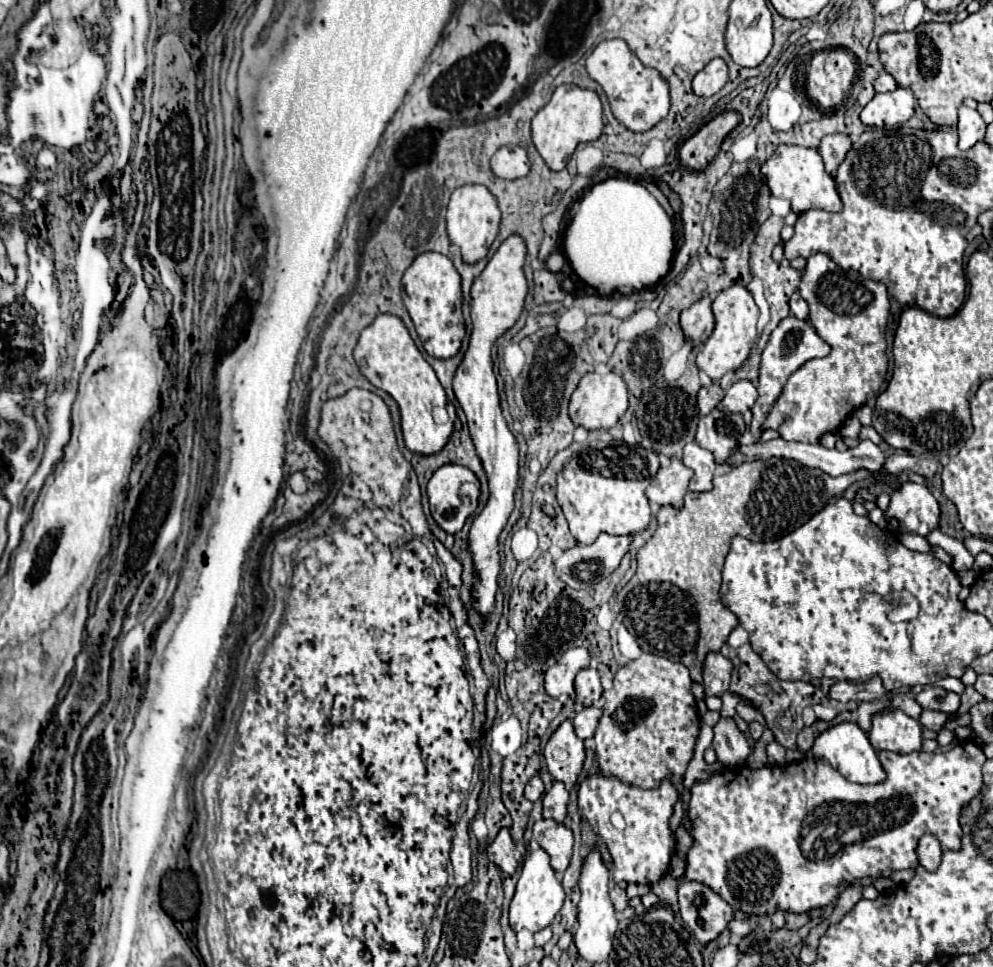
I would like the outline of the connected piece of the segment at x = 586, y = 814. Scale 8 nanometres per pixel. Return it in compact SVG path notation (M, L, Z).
M592 775L582 781L578 791L578 807L584 819L592 825L594 833L608 847L614 859L614 881L646 883L652 885L668 871L674 853L674 835L668 829L672 807L678 801L678 791L670 781L664 781L658 789L638 789L622 785L616 777Z

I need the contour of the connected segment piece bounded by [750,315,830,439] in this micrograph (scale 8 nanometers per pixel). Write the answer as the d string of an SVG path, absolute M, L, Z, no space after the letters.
M786 317L786 321L780 321L780 325L772 331L770 341L762 353L762 365L760 365L760 377L758 377L758 401L752 407L752 423L750 423L750 431L756 439L760 439L760 435L764 433L762 423L768 417L768 411L772 409L772 405L776 403L776 399L782 393L784 383L788 381L788 377L798 371L806 361L816 359L816 357L826 357L830 353L830 345L826 345L826 341L822 341L818 337L818 333L814 333L812 325L808 321L800 321L796 317Z

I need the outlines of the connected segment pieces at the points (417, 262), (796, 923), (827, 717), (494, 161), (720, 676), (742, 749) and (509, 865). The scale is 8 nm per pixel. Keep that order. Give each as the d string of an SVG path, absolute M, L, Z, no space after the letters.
M436 251L420 253L402 277L406 291L406 309L414 321L416 333L428 351L428 355L438 359L448 359L458 353L464 339L464 317L462 317L462 277L454 263Z
M786 913L786 927L788 929L800 929L802 925L806 925L810 921L808 913L802 913L802 915L794 915L794 913Z
M822 703L812 705L812 709L816 713L816 719L824 719L824 721L832 721L836 717L836 713L838 713L832 705L822 705Z
M506 145L500 147L490 159L492 171L502 179L520 179L526 177L530 171L530 157L524 147L520 145Z
M708 653L706 661L704 661L704 689L708 693L708 697L712 695L710 683L714 679L718 679L722 683L722 691L728 691L730 685L730 673L732 673L732 663L730 659L722 657L720 653Z
M724 717L714 727L712 747L718 755L718 763L722 763L724 767L744 765L746 757L752 751L744 733L738 731L734 719L724 719Z
M500 829L498 837L488 845L486 849L488 859L500 867L506 875L512 875L516 871L516 859L514 859L514 841L510 837L508 829Z

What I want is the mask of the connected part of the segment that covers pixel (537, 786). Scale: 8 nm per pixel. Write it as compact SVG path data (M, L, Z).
M536 775L536 777L532 777L532 779L528 781L528 785L526 785L526 789L524 789L524 797L526 797L528 801L536 801L536 799L542 797L542 793L544 793L544 783L542 783L542 779Z

